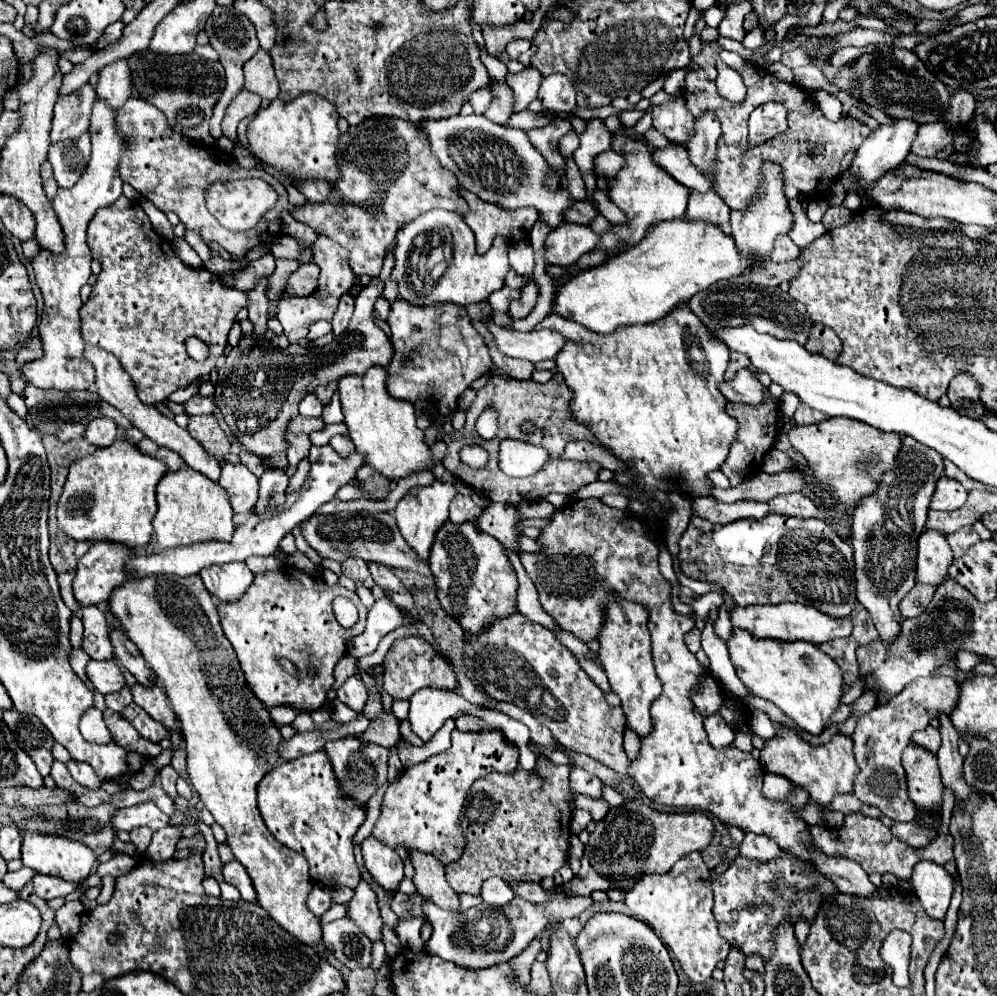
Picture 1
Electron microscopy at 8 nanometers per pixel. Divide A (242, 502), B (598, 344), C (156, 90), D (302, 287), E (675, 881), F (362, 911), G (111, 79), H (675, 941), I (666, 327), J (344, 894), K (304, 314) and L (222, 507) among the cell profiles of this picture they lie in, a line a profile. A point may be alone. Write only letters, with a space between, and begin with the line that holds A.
A
B I
C
D
E H
F
G
J
K
L

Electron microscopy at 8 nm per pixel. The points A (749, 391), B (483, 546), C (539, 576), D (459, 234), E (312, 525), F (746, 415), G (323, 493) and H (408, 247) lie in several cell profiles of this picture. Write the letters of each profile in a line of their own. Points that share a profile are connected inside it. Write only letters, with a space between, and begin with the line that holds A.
A
B
C
D H
E
F
G

